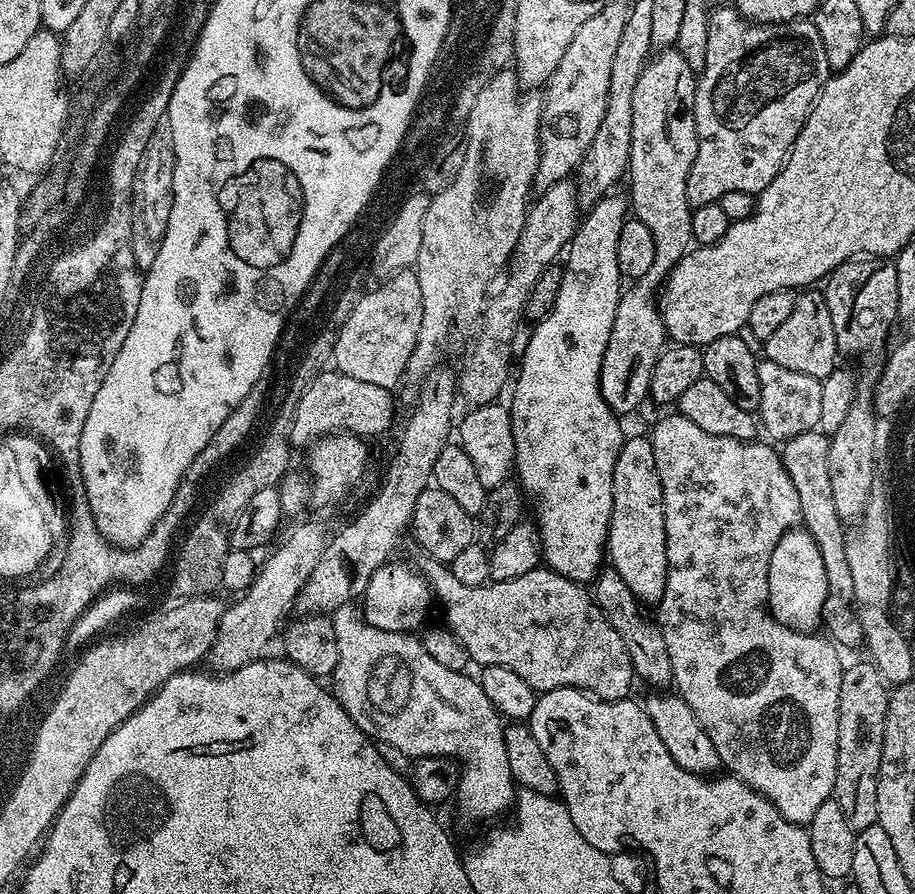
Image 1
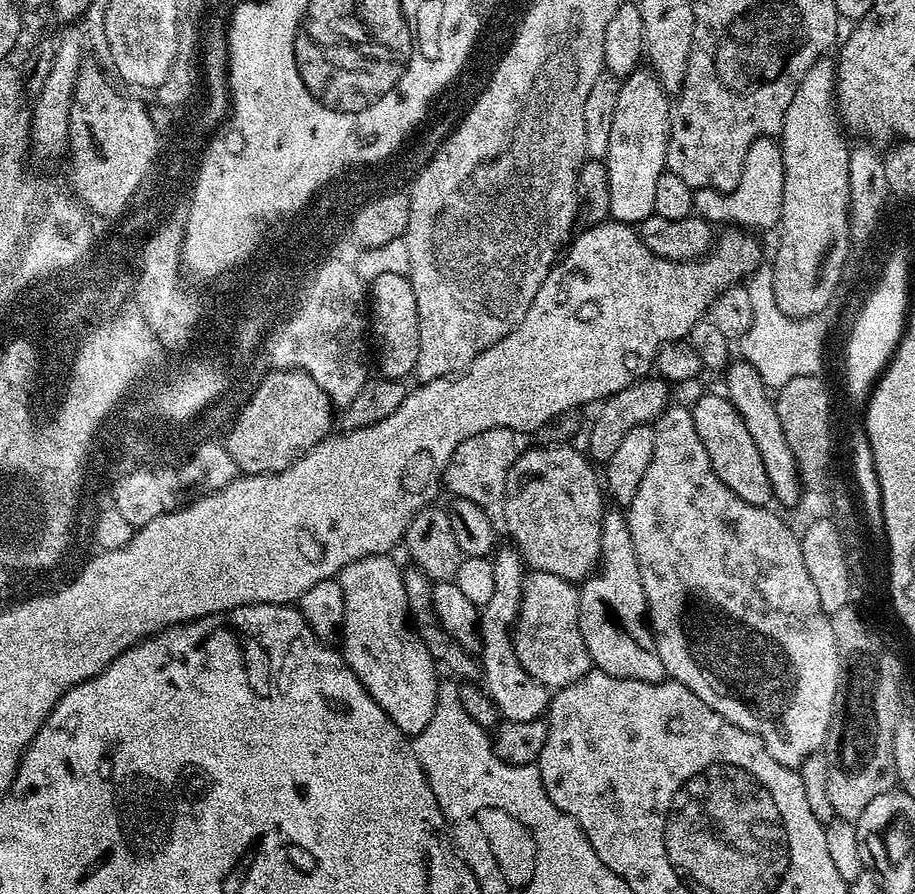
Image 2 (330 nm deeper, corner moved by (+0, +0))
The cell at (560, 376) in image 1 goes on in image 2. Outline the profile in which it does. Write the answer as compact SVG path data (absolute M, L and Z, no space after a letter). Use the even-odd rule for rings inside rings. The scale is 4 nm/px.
M637 70L623 77L618 90L618 102L614 106L614 123L610 125L610 146L606 157L610 182L608 214L617 224L638 226L647 216L654 213L654 189L658 178L666 170L666 150L672 125L672 110L669 93L665 92L664 87L660 85L655 72Z

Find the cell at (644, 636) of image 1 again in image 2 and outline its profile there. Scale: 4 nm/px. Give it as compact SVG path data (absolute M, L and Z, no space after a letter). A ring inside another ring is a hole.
M572 446L531 447L532 448L526 449L525 452L523 449L523 451L517 455L514 466L508 475L506 490L504 491L504 498L502 501L502 509L504 508L504 524L508 527L509 534L512 535L513 541L511 540L511 543L514 545L516 551L520 553L520 559L524 561L525 565L527 565L531 571L558 574L558 578L566 578L573 582L583 582L595 573L600 562L600 551L604 548L602 546L602 518L606 511L606 505L604 505L606 496L602 491L601 477L598 475L598 472L595 472L597 469L594 467L592 460L590 460L581 449L579 452L576 448L570 448Z

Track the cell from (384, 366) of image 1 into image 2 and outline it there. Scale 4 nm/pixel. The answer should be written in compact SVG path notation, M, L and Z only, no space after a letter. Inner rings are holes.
M383 272L370 281L370 336L374 341L374 360L380 363L379 375L385 380L411 377L418 362L418 302L414 302L414 286L403 272Z

